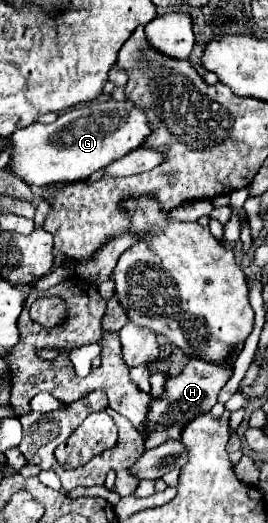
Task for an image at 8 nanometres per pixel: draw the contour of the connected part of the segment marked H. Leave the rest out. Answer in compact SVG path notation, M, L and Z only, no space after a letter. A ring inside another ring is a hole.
M191 358L185 370L167 380L167 388L161 400L151 402L151 414L147 416L147 434L145 434L145 448L155 448L165 440L175 440L183 432L183 426L191 422L191 418L209 412L211 406L217 402L219 390L227 384L233 376L233 362L205 362L199 358Z

